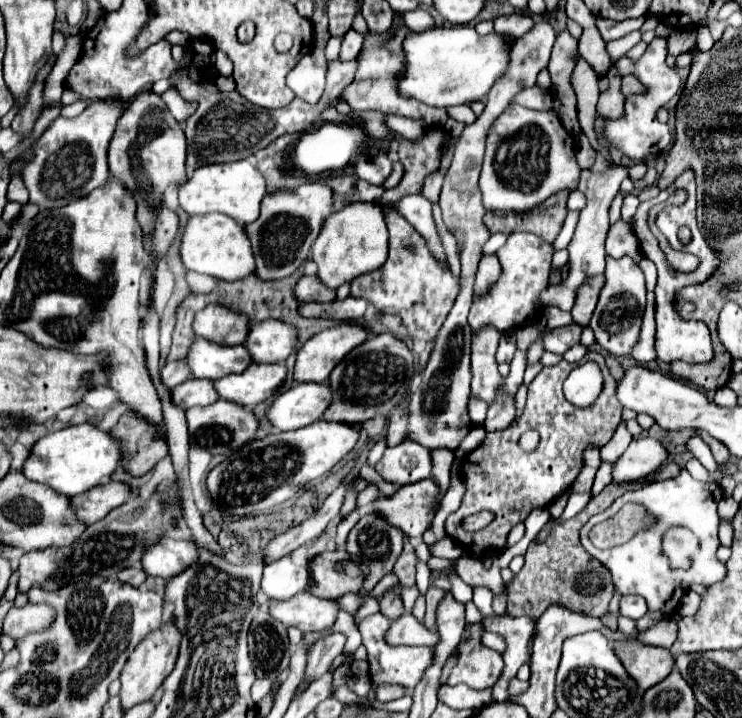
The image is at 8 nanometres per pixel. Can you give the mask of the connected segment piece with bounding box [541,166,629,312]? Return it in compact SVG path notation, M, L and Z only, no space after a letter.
M615 166L615 168L605 170L605 172L591 172L591 170L581 172L577 190L581 190L585 194L587 206L581 210L579 224L575 228L575 236L573 236L573 240L571 240L571 244L567 248L569 250L569 264L571 264L569 278L563 284L545 288L545 294L541 294L541 308L557 306L561 310L571 312L575 296L577 296L577 288L583 284L583 280L589 278L589 276L595 276L595 274L603 274L603 268L605 268L605 238L607 238L607 228L609 228L607 212L609 212L611 200L619 192L619 184L627 176L629 176L627 166Z

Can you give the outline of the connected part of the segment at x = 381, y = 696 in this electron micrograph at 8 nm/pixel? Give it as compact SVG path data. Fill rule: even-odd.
M379 684L379 688L375 688L375 698L379 702L389 702L389 700L401 698L405 694L407 694L407 690L399 684Z

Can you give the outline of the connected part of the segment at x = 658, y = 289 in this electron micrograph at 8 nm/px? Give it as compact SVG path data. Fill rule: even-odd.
M665 190L665 192L667 192L667 194L661 194L661 196L657 196L657 198L653 198L653 200L641 202L639 208L637 208L637 212L635 212L635 216L631 218L631 224L633 224L633 228L635 228L635 234L637 234L639 242L641 242L643 254L645 254L649 260L655 262L657 272L659 272L659 280L657 280L657 286L655 286L655 322L657 322L655 352L657 352L657 360L661 360L661 362L685 360L685 362L691 362L691 364L709 362L709 360L713 358L713 346L711 346L709 328L707 328L703 322L685 322L685 320L681 320L681 316L679 316L677 310L675 310L673 296L675 296L677 290L681 290L681 288L685 288L685 286L689 286L689 284L699 284L699 282L707 280L707 278L715 272L719 260L717 260L715 252L709 248L709 252L699 254L699 266L697 266L693 272L679 272L679 270L675 270L675 268L667 262L665 254L663 254L661 248L659 248L657 238L651 234L651 230L649 230L649 226L647 226L647 212L649 212L649 208L655 206L661 198L669 196L669 190Z

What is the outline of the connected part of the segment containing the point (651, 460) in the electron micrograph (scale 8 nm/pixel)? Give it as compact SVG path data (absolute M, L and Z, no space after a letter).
M641 436L629 444L625 454L615 462L613 468L613 482L637 482L653 474L661 464L665 464L669 458L667 448L649 438Z

